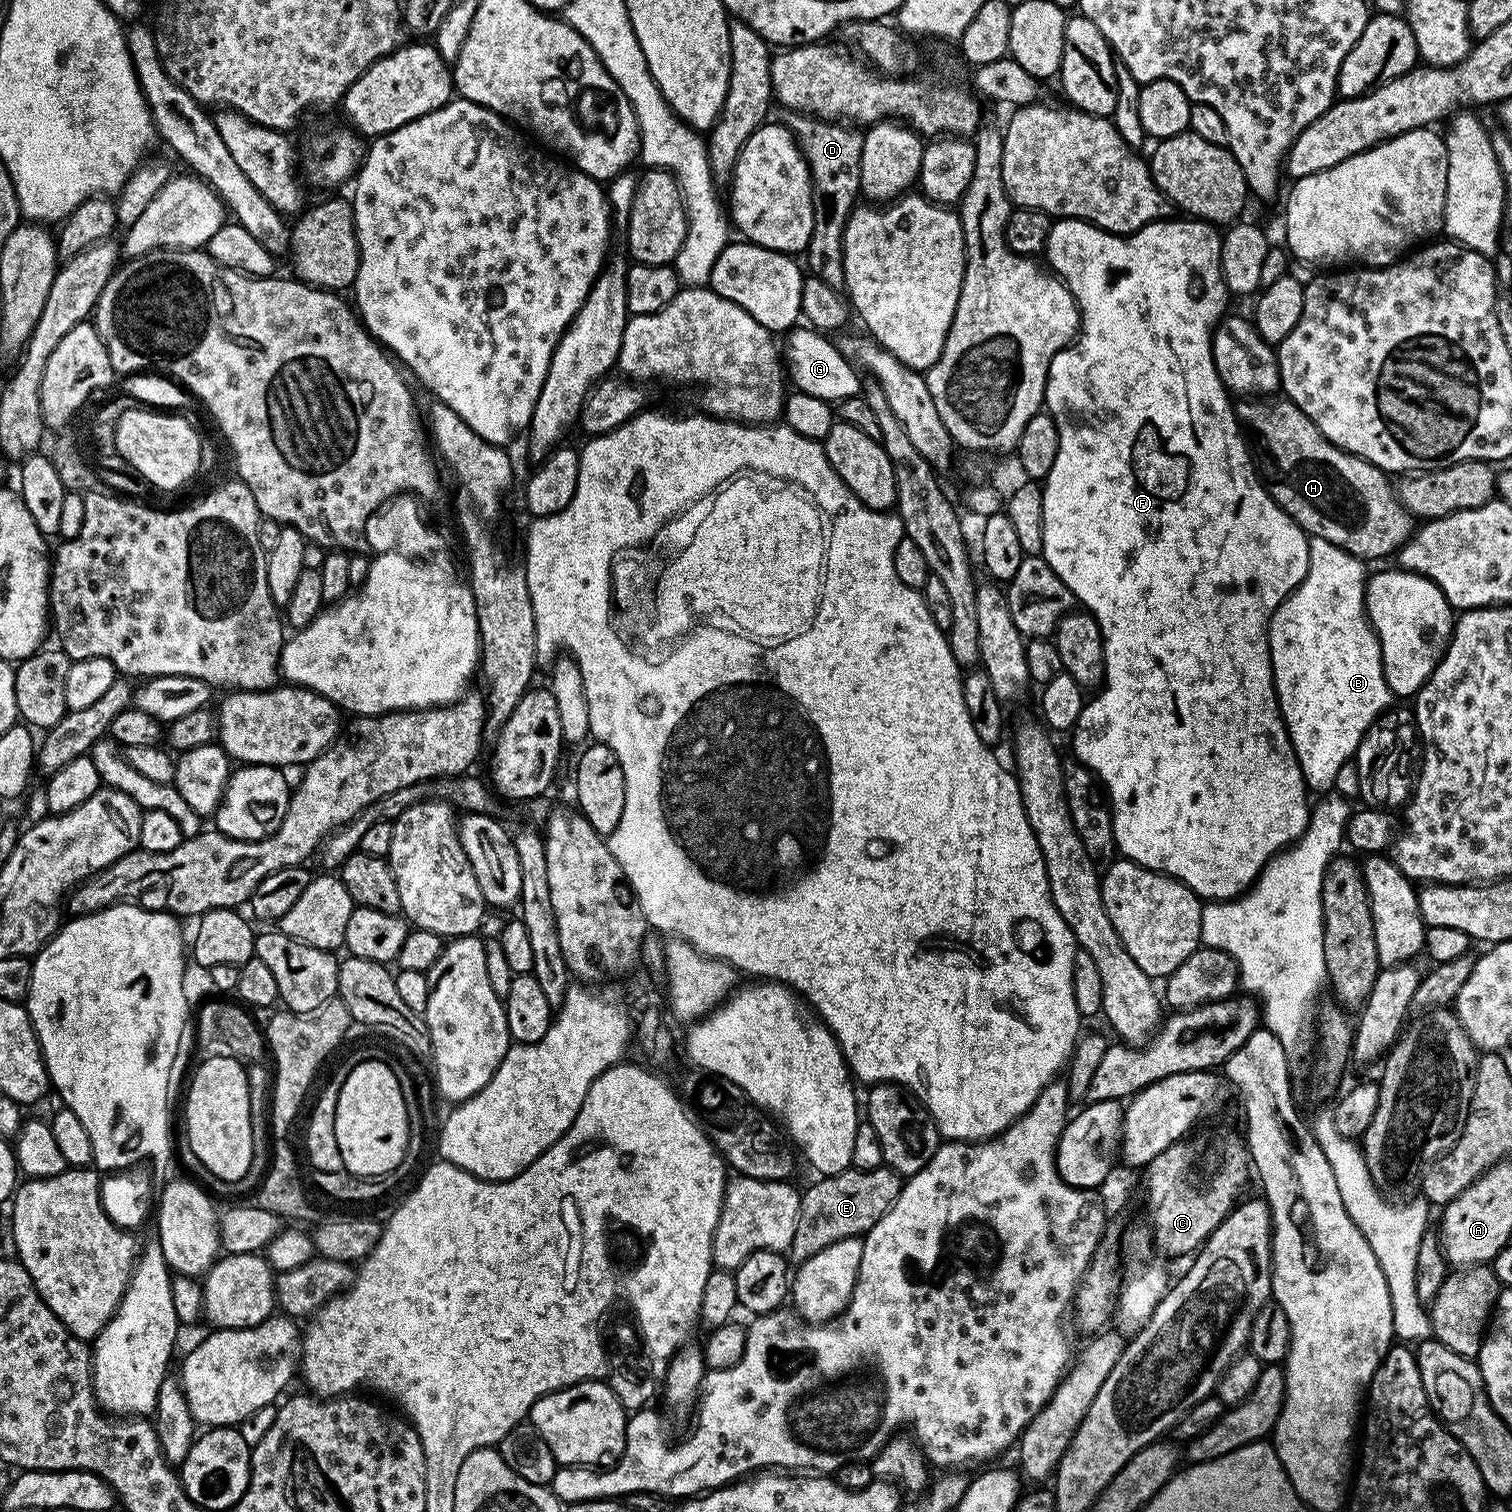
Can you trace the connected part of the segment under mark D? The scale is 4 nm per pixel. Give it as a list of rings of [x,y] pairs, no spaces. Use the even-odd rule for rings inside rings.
[[[789,111],[783,117],[784,127],[789,128],[796,138],[796,145],[808,163],[810,178],[812,179],[812,209],[814,210],[814,230],[810,230],[810,242],[806,249],[808,264],[806,268],[811,275],[822,278],[831,288],[840,290],[844,288],[844,231],[846,222],[853,209],[858,206],[861,199],[860,175],[862,174],[862,142],[864,132],[859,127],[849,126],[844,122],[821,120],[803,112]]]

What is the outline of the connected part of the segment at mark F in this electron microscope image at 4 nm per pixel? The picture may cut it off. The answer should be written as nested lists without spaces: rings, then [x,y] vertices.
[[[1060,218],[1048,229],[1046,241],[1046,253],[1048,252],[1047,267],[1055,275],[1064,281],[1064,285],[1070,290],[1070,294],[1076,299],[1076,305],[1080,311],[1080,331],[1074,343],[1062,349],[1050,362],[1048,381],[1044,391],[1044,408],[1048,415],[1054,418],[1054,426],[1058,426],[1058,458],[1054,458],[1054,466],[1050,466],[1050,474],[1043,481],[1042,491],[1042,522],[1044,523],[1044,561],[1052,567],[1054,574],[1066,582],[1073,597],[1080,600],[1087,612],[1096,619],[1100,627],[1100,633],[1104,639],[1104,683],[1095,693],[1096,700],[1089,699],[1084,705],[1082,714],[1078,718],[1076,727],[1071,729],[1071,752],[1075,759],[1096,776],[1104,786],[1108,797],[1108,803],[1112,806],[1112,821],[1114,822],[1114,838],[1116,839],[1117,853],[1125,860],[1132,860],[1149,868],[1152,872],[1162,872],[1165,876],[1173,876],[1175,880],[1181,880],[1194,895],[1204,902],[1219,902],[1221,900],[1234,900],[1237,896],[1243,896],[1250,885],[1260,876],[1260,872],[1267,866],[1269,860],[1278,852],[1284,851],[1289,844],[1295,844],[1308,825],[1308,813],[1310,811],[1310,789],[1304,783],[1304,775],[1298,766],[1298,758],[1292,749],[1292,743],[1288,737],[1288,728],[1284,725],[1284,719],[1280,713],[1280,703],[1276,701],[1276,686],[1272,683],[1272,659],[1268,653],[1268,624],[1272,621],[1274,610],[1304,581],[1308,573],[1308,538],[1307,532],[1297,526],[1295,520],[1286,515],[1280,507],[1274,503],[1268,495],[1268,489],[1264,487],[1257,469],[1254,467],[1253,457],[1250,455],[1249,445],[1242,435],[1239,420],[1236,419],[1236,409],[1233,401],[1228,401],[1230,392],[1220,380],[1219,372],[1215,368],[1215,360],[1212,357],[1212,335],[1217,324],[1225,315],[1230,293],[1224,284],[1224,275],[1220,269],[1220,241],[1222,232],[1215,224],[1206,220],[1195,218],[1161,218],[1153,224],[1131,234],[1117,234],[1108,232],[1105,228],[1097,228],[1094,224],[1087,224],[1084,220],[1069,220]]]

